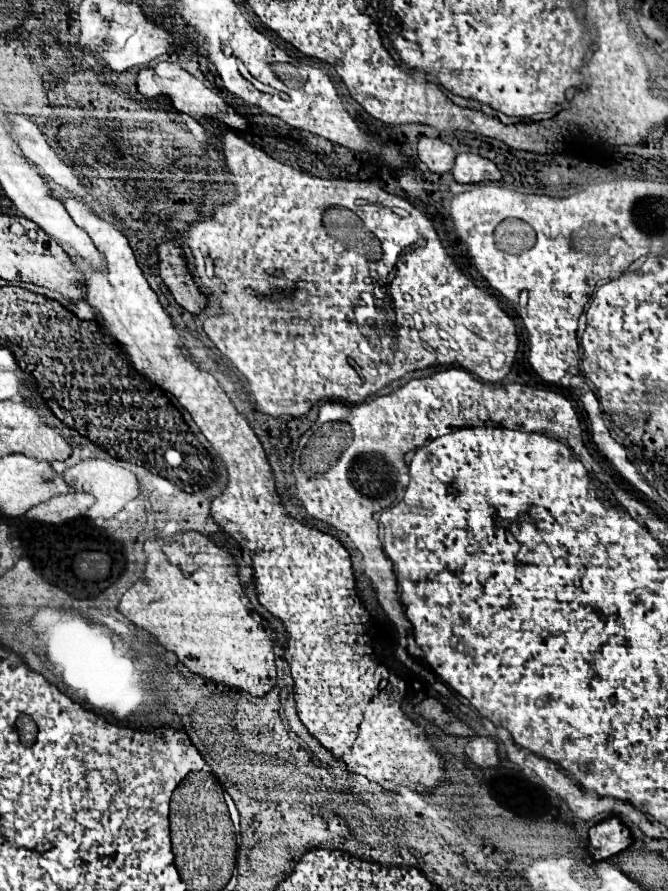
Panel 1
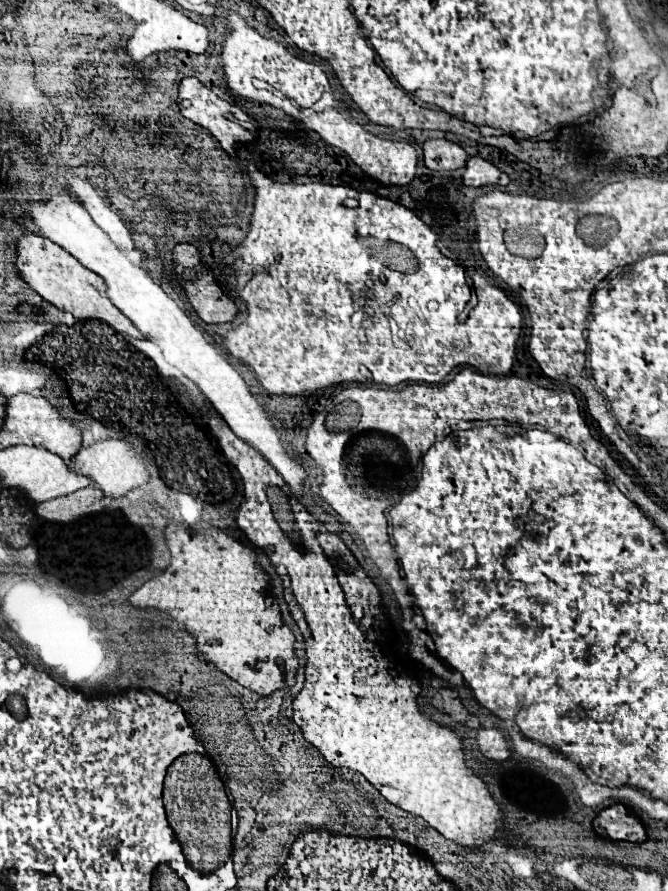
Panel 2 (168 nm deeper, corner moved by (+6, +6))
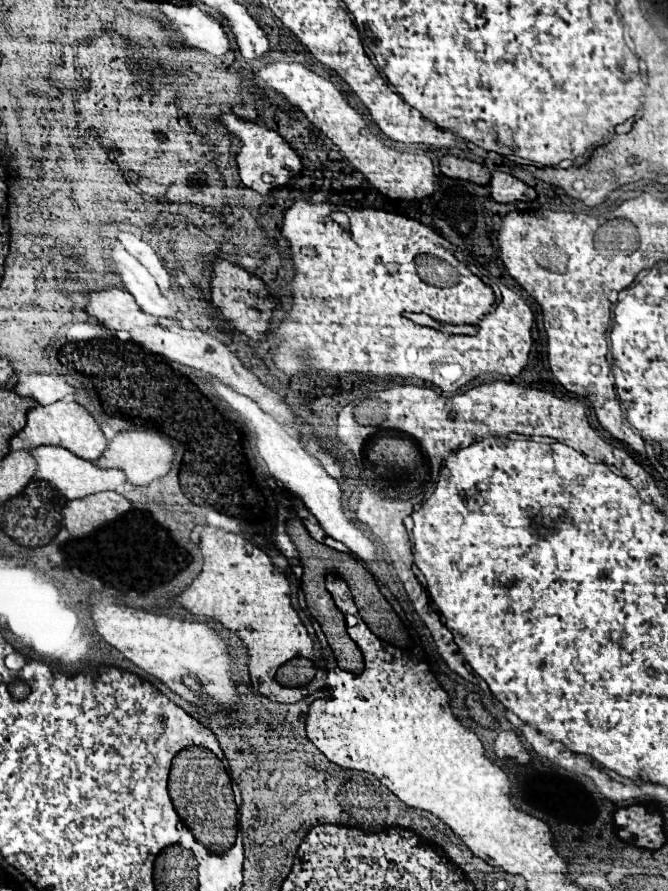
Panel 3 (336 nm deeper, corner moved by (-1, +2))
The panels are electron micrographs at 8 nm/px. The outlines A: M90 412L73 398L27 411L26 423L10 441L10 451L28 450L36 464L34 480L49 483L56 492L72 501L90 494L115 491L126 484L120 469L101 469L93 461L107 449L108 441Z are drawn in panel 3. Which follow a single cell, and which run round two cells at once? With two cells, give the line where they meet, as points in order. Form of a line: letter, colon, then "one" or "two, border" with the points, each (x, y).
A: two, border (28, 450), (39, 445), (60, 445), (77, 456), (92, 462)

